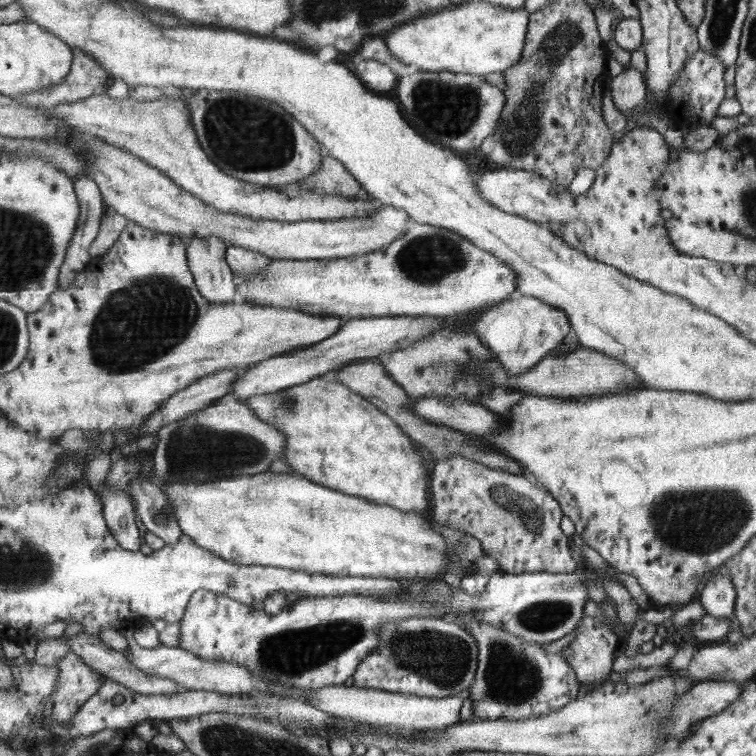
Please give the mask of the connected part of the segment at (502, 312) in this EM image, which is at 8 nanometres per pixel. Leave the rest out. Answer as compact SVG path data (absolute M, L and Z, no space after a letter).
M520 291L492 305L484 313L476 312L470 323L472 331L492 351L494 358L505 366L506 373L512 376L526 373L537 362L544 360L563 344L564 338L572 329L564 311Z

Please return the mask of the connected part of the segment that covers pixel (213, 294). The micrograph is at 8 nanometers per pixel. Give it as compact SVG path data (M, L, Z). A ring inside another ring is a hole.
M218 237L182 238L186 241L189 269L197 289L208 302L222 304L238 300L238 281L225 259L228 248Z

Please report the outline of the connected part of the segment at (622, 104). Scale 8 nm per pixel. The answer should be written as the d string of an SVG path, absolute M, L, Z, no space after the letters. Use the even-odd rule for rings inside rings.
M624 68L621 74L612 79L610 89L613 103L620 111L632 111L646 100L648 87L644 74L635 68Z

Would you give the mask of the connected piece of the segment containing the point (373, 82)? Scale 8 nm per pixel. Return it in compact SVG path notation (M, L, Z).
M362 60L352 68L366 86L379 94L387 94L388 91L394 88L394 84L398 79L390 69L390 66L376 60Z

